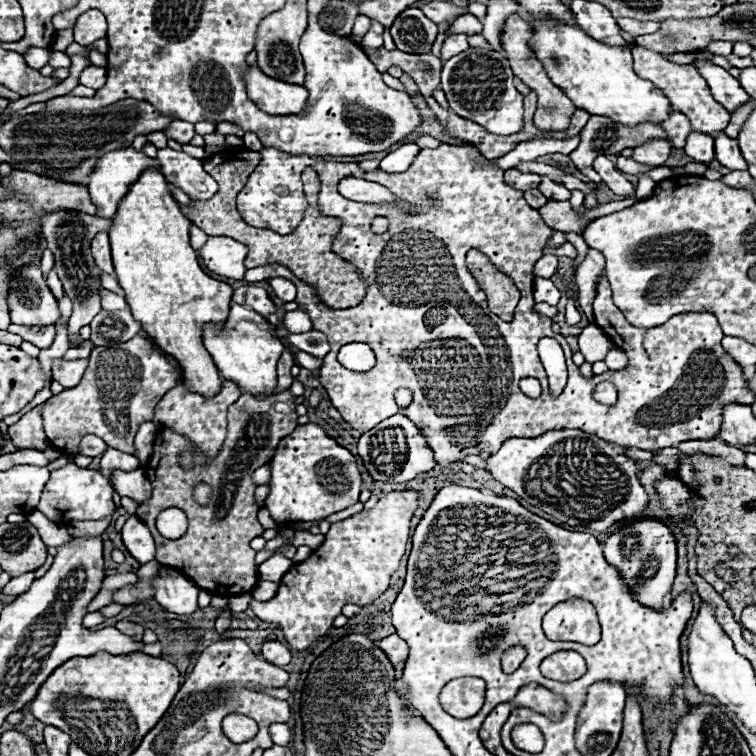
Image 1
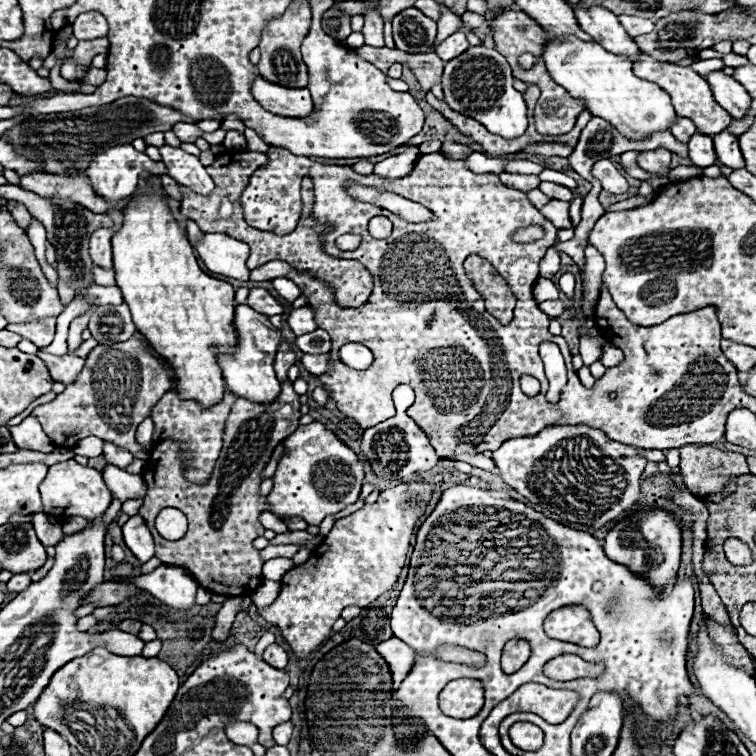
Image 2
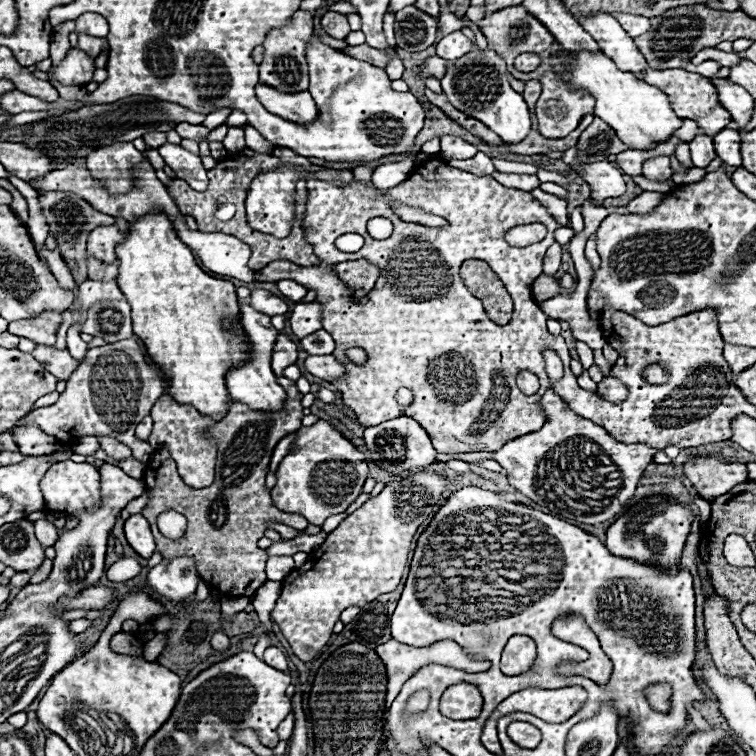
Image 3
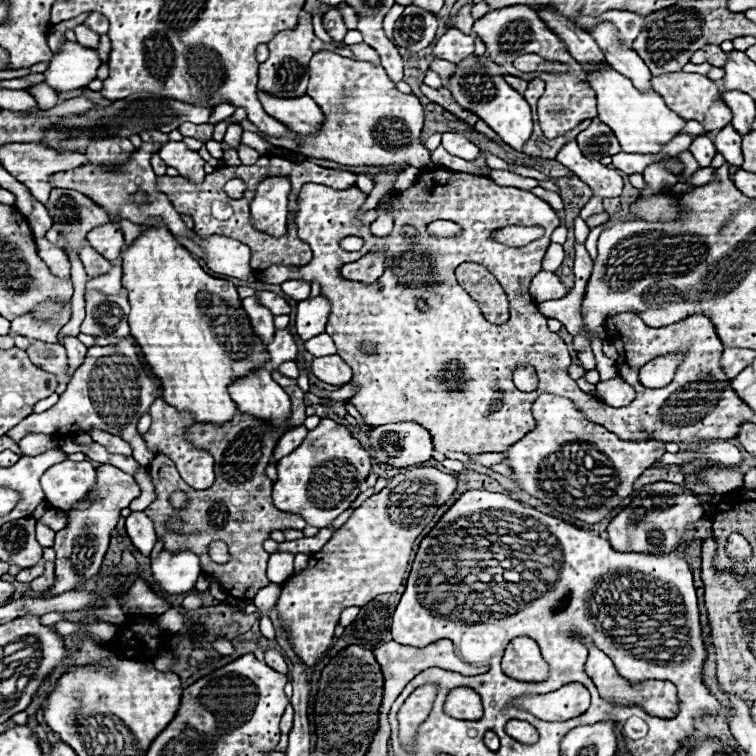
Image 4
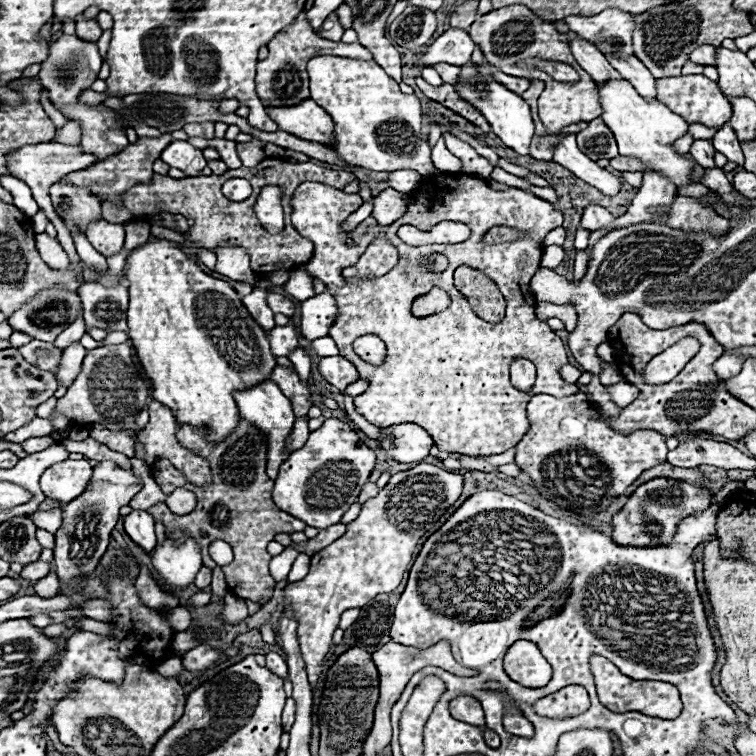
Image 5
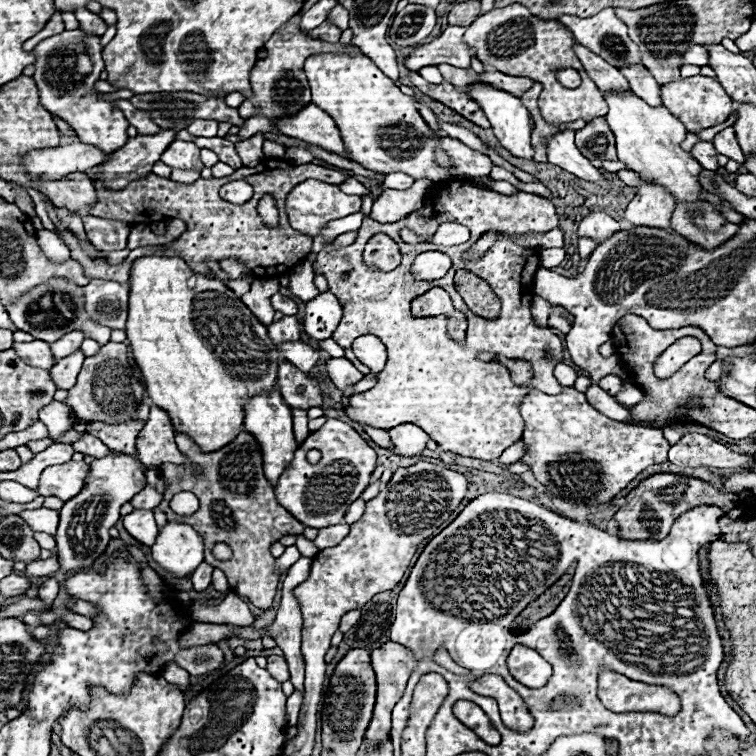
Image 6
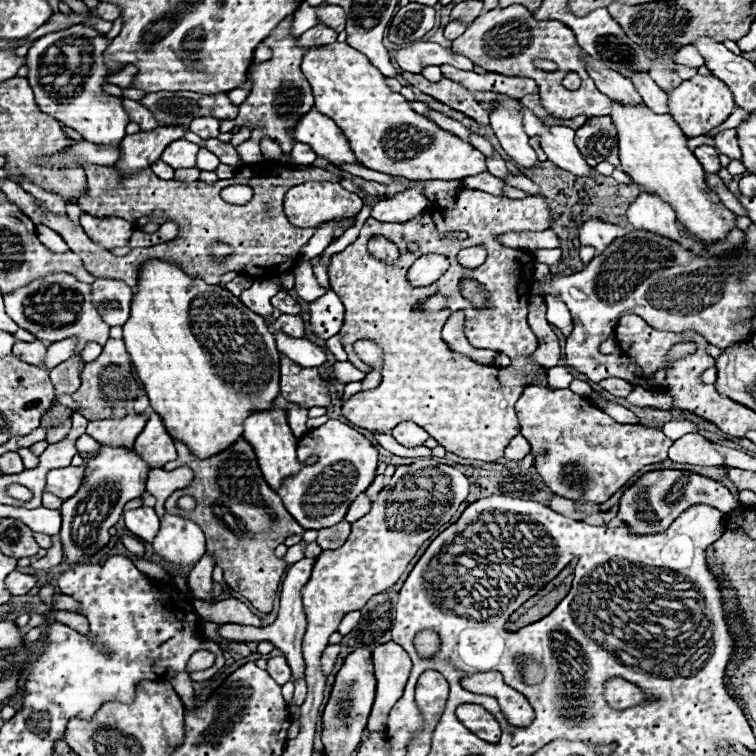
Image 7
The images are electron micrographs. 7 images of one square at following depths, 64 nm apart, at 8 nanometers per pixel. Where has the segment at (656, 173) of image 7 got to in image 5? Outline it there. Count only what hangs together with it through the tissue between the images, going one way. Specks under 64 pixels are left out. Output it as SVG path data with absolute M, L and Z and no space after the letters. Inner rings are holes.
M624 78L606 80L606 84L598 84L598 90L600 90L600 104L604 110L600 118L614 132L614 138L618 142L618 150L622 156L640 158L646 164L646 170L656 170L668 176L676 186L692 182L688 178L688 174L692 172L692 162L686 156L672 152L674 140L684 136L688 130L686 120L670 112L660 100L642 98L634 90L634 86Z

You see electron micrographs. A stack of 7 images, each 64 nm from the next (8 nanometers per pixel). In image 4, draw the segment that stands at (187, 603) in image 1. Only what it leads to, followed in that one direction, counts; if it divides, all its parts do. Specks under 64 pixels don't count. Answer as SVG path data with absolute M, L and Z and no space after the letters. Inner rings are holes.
M160 552L152 562L152 578L166 594L186 594L194 590L200 576L200 560L192 552Z

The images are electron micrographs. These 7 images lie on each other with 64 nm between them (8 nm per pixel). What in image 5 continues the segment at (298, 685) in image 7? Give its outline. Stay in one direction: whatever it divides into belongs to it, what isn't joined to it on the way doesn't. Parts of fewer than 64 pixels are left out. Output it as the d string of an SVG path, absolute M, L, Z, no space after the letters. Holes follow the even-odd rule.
M288 698L282 713L282 728L284 732L289 732L294 724L296 715L296 703L293 698Z

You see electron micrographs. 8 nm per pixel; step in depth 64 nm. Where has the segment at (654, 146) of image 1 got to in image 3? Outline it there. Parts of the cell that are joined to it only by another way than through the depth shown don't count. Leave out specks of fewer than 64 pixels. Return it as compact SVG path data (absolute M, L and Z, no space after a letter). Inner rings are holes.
M656 156L642 164L644 176L650 180L668 180L672 176L670 170L670 156Z

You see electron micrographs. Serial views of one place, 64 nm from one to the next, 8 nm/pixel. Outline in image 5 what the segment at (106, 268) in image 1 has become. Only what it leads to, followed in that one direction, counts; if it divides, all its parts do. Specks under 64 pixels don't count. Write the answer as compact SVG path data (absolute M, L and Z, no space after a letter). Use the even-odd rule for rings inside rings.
M100 220L88 226L86 238L100 254L112 256L112 254L118 254L124 246L124 226Z

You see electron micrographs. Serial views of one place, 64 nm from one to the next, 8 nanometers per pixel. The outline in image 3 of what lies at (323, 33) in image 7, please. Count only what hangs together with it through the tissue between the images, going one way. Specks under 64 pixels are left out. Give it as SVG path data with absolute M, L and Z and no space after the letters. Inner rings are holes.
M326 12L322 16L322 28L326 34L330 34L332 38L338 38L338 40L344 40L348 36L348 20L344 14L338 14L338 12Z

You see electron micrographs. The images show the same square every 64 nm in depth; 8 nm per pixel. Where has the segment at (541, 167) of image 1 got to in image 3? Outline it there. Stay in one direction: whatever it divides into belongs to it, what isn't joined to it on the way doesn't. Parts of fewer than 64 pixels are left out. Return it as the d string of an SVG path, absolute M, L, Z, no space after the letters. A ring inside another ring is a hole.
M494 160L494 166L498 172L508 172L508 174L536 174L538 166L526 164L526 162L510 162L510 160Z

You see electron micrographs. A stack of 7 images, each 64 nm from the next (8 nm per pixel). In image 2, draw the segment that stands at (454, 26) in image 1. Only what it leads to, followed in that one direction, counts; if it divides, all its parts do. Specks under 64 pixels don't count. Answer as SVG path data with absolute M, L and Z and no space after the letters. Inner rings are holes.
M466 12L462 16L462 24L466 30L474 30L474 28L480 28L484 24L484 16L480 14L474 14L474 12Z

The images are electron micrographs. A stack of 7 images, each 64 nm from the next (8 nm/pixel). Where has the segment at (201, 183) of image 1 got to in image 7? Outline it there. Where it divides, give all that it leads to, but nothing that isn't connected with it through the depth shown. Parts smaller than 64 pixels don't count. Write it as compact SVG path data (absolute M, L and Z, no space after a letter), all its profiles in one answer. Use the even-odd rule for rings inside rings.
M174 140L164 152L162 152L162 162L168 166L176 168L194 168L196 166L196 154L200 146L188 140Z

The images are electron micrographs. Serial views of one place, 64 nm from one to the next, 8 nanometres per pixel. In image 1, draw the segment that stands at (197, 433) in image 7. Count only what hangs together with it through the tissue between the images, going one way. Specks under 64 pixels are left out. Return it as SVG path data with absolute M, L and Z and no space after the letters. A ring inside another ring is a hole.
M148 168L118 204L108 236L116 278L126 294L132 316L166 354L178 360L184 384L188 384L192 392L214 396L222 378L202 344L202 324L216 322L220 326L228 318L234 290L202 270L196 250L190 246L190 226L192 222L180 212L162 172Z

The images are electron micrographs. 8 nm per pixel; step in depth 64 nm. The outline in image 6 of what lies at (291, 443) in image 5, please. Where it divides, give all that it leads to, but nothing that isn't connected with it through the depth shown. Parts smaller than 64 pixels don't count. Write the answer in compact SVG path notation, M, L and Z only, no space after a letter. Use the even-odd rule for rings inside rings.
M292 408L292 412L294 412L294 436L296 436L296 442L300 444L310 434L308 416L304 410L296 410L296 408Z

